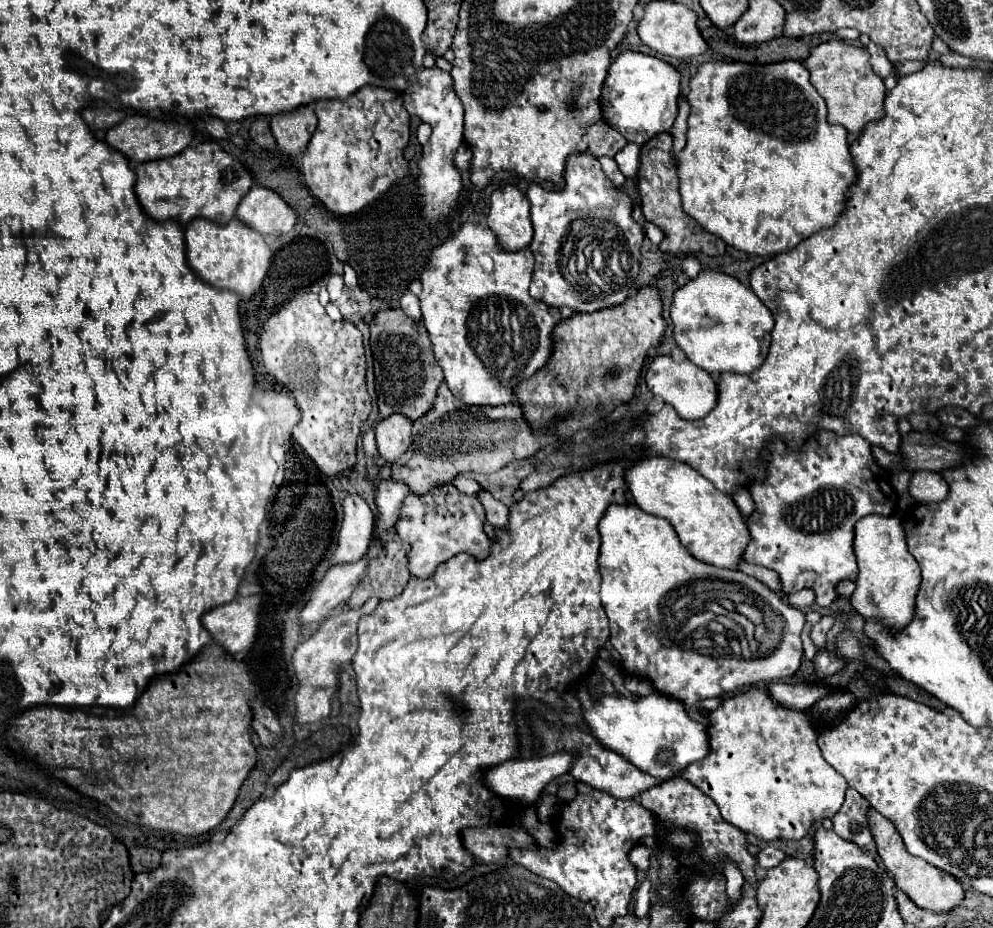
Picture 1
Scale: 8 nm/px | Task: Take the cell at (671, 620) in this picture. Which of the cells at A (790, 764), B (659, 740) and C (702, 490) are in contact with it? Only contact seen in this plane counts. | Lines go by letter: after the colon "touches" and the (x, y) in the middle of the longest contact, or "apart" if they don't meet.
A: touches (738, 690)
B: touches (672, 696)
C: touches (680, 539)

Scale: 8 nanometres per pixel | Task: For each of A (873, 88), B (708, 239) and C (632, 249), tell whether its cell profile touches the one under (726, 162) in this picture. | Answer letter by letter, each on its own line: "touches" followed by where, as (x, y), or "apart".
A: touches (822, 98)
B: touches (692, 216)
C: apart

